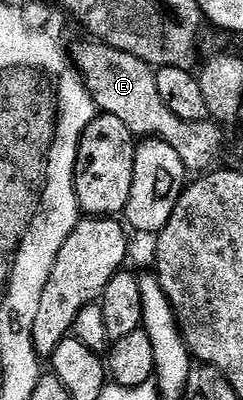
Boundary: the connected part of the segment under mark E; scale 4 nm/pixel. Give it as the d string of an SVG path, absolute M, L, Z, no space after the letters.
M86 38L83 44L72 48L72 59L95 105L103 113L120 118L135 137L160 138L168 142L168 146L172 146L172 150L180 154L184 166L191 173L202 174L217 165L214 163L221 158L222 151L226 148L223 125L210 118L202 121L184 121L177 117L161 98L157 89L155 69L149 64L132 54L124 54L124 50L116 50L93 38Z

